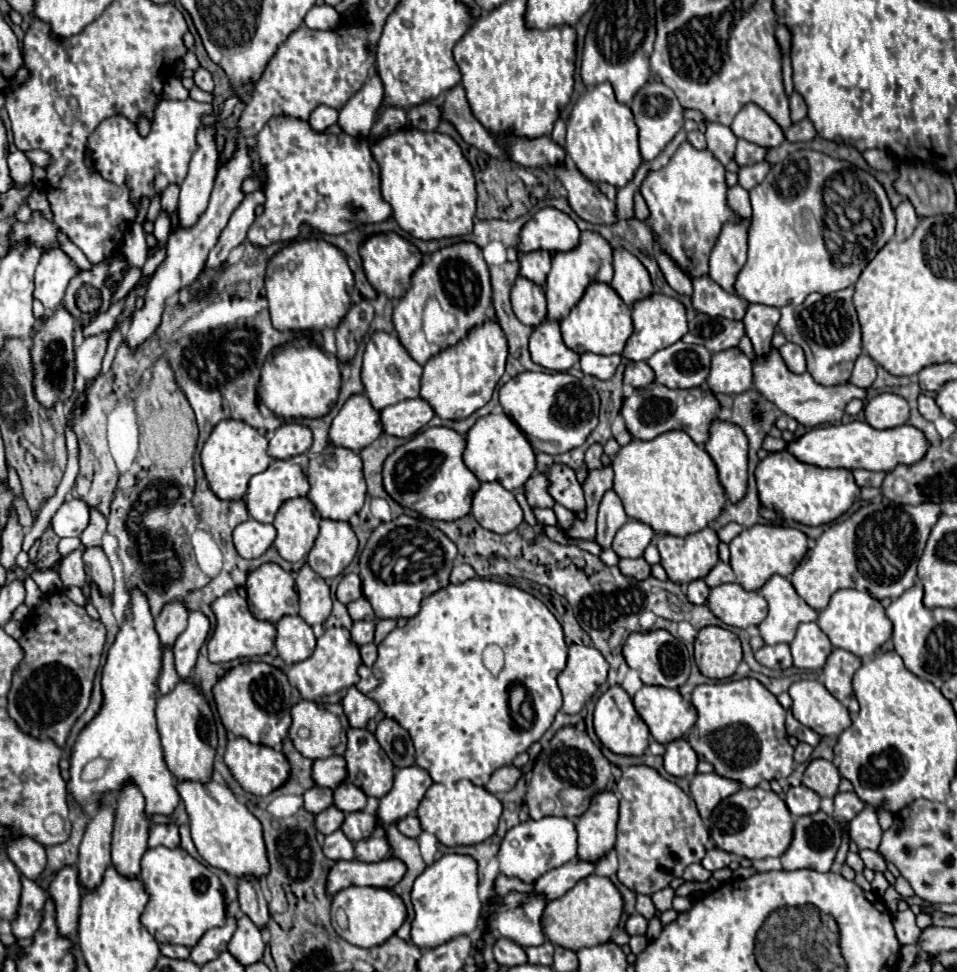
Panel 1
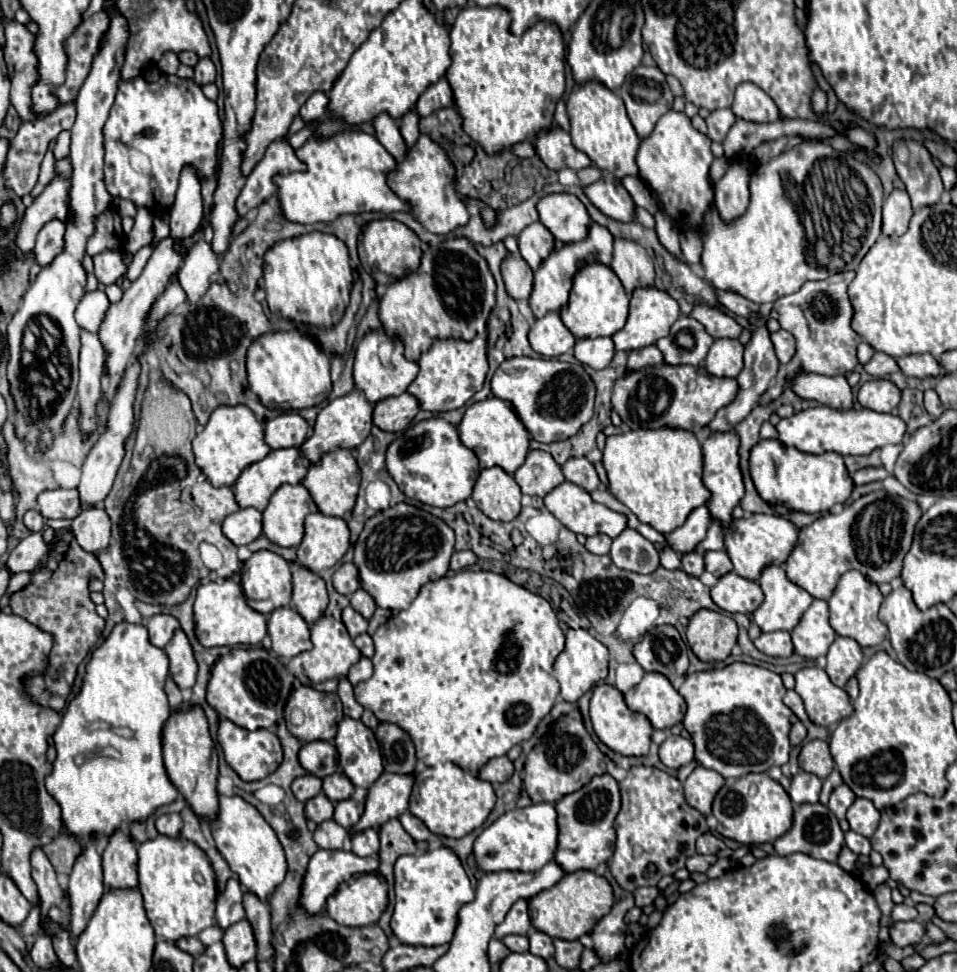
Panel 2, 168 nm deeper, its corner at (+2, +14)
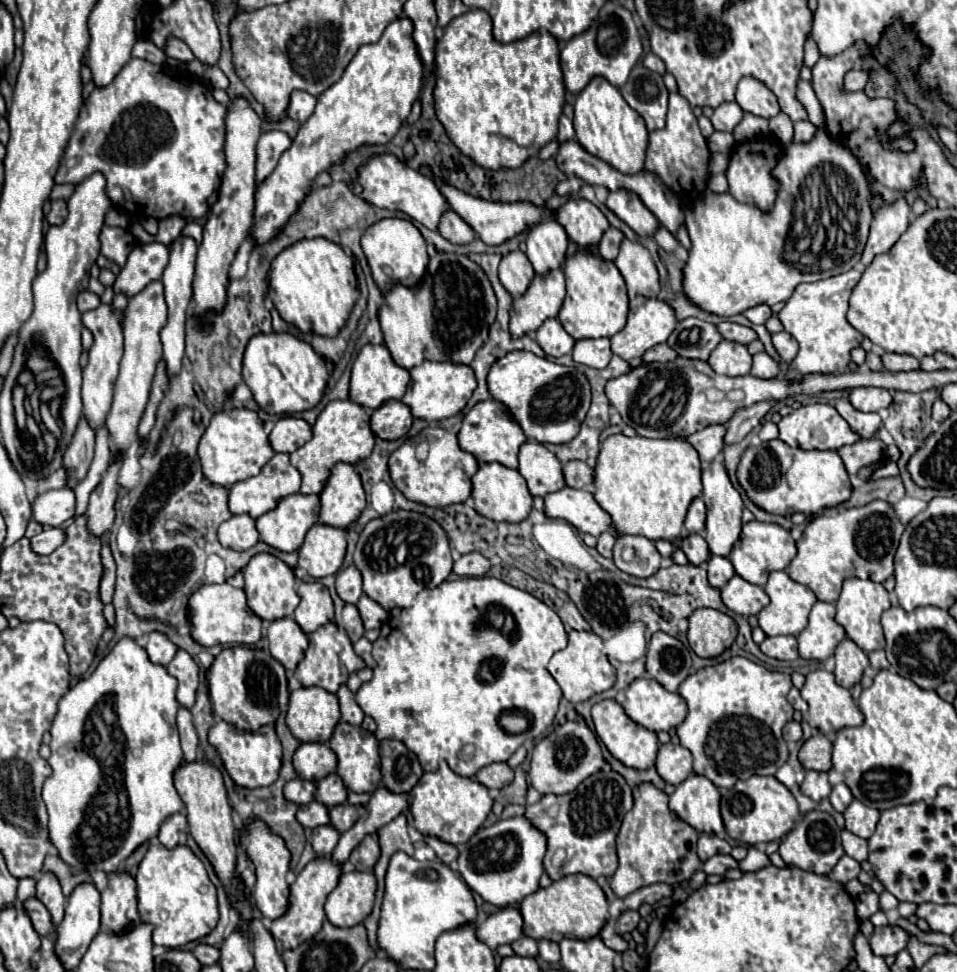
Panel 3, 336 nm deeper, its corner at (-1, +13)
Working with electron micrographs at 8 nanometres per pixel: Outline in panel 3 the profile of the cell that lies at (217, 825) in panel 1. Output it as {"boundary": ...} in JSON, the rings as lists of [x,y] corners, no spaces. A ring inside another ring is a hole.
{"boundary":[[[255,821],[253,825],[245,827],[245,833],[247,833],[247,839],[249,839],[249,845],[247,845],[247,853],[251,857],[251,861],[255,863],[257,867],[257,883],[255,883],[255,889],[253,889],[253,899],[255,899],[255,905],[257,909],[261,911],[263,917],[267,919],[279,919],[281,915],[287,913],[289,909],[289,883],[287,883],[287,871],[289,871],[289,851],[285,847],[285,841],[277,835],[273,835],[265,823],[261,821]]]}

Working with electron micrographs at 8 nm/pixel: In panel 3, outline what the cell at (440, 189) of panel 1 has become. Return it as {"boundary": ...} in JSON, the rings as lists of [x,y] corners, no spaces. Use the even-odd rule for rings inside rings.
{"boundary":[[[447,211],[441,217],[441,225],[439,225],[439,233],[449,239],[455,245],[467,245],[475,239],[473,229],[467,223],[461,223],[461,219],[457,219],[455,211]]]}

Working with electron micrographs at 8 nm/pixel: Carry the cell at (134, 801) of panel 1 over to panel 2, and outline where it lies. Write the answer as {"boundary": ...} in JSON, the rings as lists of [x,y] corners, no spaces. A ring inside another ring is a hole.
{"boundary":[[[116,830],[102,854],[104,886],[136,886],[138,884],[138,854],[130,834]]]}

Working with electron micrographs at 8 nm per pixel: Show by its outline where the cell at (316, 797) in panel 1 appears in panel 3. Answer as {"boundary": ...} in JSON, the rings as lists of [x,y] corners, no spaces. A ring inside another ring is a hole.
{"boundary":[[[293,779],[285,785],[283,789],[285,793],[285,799],[291,801],[291,803],[297,803],[297,805],[305,805],[305,803],[311,803],[313,801],[313,793],[315,793],[315,785],[305,781],[305,779]]]}

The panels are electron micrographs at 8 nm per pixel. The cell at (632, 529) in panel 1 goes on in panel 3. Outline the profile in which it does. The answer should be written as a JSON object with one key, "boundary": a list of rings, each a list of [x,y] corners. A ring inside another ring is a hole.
{"boundary":[[[565,487],[561,491],[555,491],[555,493],[545,495],[545,515],[551,517],[551,519],[565,519],[577,531],[591,533],[595,537],[601,535],[603,531],[611,531],[609,513],[599,507],[599,503],[593,499],[591,491],[587,491],[587,489],[571,489],[571,487]]]}

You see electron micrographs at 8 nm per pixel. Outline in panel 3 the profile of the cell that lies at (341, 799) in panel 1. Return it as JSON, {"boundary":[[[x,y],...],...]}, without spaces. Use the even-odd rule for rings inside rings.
{"boundary":[[[337,773],[327,775],[325,779],[321,779],[321,781],[317,783],[315,801],[323,803],[323,805],[329,807],[329,809],[347,801],[347,789],[345,789],[345,785],[341,783],[341,777],[339,777]]]}

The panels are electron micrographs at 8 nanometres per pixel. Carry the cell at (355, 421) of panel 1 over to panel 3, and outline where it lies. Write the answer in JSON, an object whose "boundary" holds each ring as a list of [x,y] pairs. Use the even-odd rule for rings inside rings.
{"boundary":[[[345,399],[345,401],[331,401],[317,417],[315,425],[313,425],[313,439],[299,447],[295,453],[291,453],[291,465],[301,473],[303,483],[299,493],[315,493],[319,495],[331,475],[331,467],[335,463],[357,463],[361,459],[367,459],[373,451],[373,443],[375,443],[375,435],[369,427],[369,413]]]}

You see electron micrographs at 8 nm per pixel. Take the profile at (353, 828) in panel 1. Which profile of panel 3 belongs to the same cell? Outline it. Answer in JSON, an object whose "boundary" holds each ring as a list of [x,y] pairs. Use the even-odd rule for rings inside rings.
{"boundary":[[[343,803],[343,805],[337,805],[337,807],[331,807],[329,809],[329,819],[331,819],[331,825],[339,831],[339,833],[345,833],[355,821],[357,821],[357,809],[349,803]]]}

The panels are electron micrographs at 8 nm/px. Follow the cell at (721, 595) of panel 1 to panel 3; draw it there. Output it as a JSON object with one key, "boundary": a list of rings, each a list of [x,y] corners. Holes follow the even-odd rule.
{"boundary":[[[735,575],[723,589],[721,589],[721,597],[723,603],[737,615],[749,617],[749,615],[757,615],[763,607],[769,605],[769,597],[763,591],[763,587],[753,585],[749,581],[745,581],[743,577]]]}

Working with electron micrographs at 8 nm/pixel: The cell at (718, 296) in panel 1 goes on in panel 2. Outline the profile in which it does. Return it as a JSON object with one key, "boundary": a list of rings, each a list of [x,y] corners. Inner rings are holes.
{"boundary":[[[722,290],[722,292],[716,294],[716,298],[718,298],[718,302],[720,302],[724,308],[728,308],[730,312],[734,312],[736,316],[750,318],[750,316],[754,316],[756,310],[758,310],[758,304],[750,302],[748,298],[740,296],[740,294],[732,292],[732,290]]]}

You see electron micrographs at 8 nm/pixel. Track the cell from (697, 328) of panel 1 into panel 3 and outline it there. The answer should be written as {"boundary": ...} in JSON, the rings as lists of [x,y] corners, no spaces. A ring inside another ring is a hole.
{"boundary":[[[723,321],[717,325],[721,335],[729,341],[737,341],[741,345],[749,345],[751,341],[757,339],[757,333],[749,327],[743,327],[743,325],[737,325],[737,323],[731,323],[731,321]]]}

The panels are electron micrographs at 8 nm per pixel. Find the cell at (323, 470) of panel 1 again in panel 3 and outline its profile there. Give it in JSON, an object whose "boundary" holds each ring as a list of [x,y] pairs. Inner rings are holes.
{"boundary":[[[337,463],[323,489],[319,523],[331,527],[349,527],[365,509],[365,491],[361,477],[347,463]]]}

